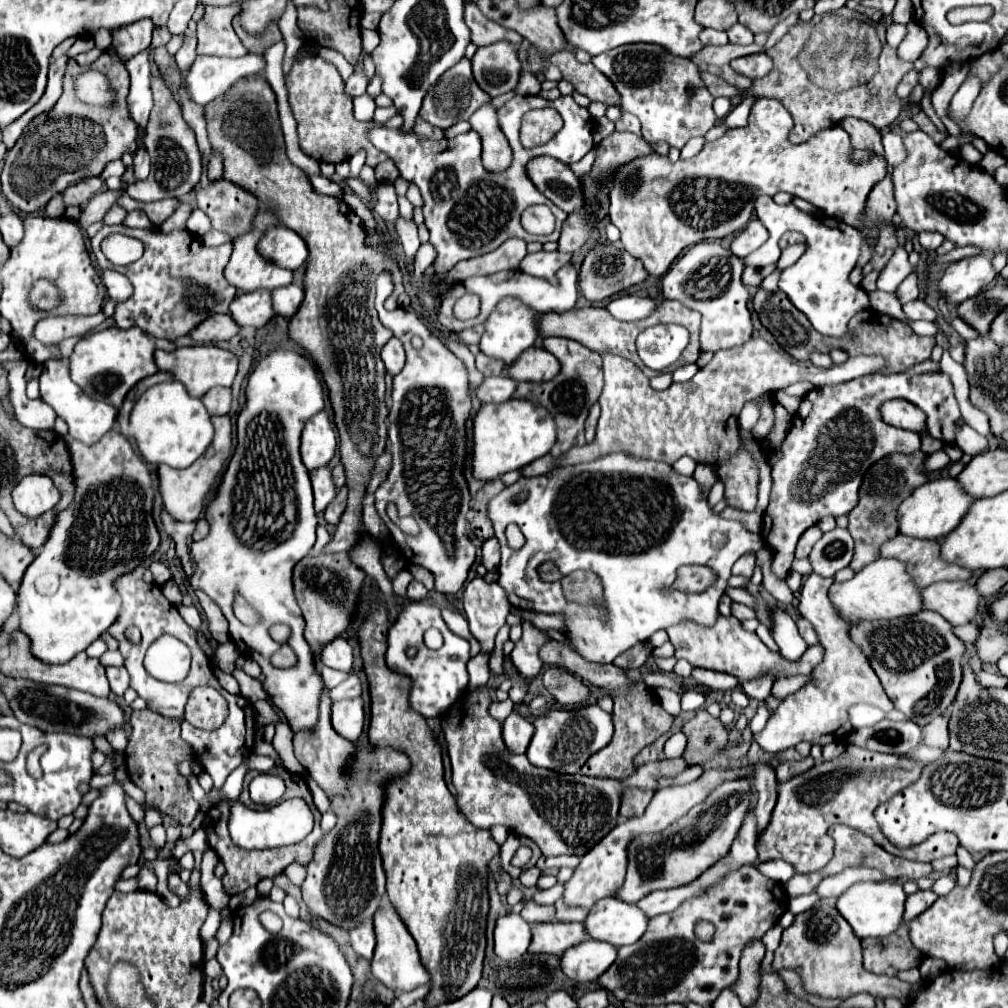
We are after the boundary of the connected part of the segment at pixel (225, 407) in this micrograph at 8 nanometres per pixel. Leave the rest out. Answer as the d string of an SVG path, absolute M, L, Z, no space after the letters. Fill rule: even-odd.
M214 388L214 390L206 392L206 396L202 396L202 402L212 416L228 414L230 404L232 404L232 390L230 388Z

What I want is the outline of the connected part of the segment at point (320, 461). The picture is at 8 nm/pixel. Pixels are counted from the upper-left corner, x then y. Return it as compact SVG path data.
M318 412L312 416L302 430L302 462L308 470L328 464L336 454L336 434L330 424L328 412Z

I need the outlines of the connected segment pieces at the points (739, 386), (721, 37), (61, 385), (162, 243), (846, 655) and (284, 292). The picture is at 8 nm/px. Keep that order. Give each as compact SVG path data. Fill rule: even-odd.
M752 336L746 344L718 350L710 364L700 368L692 380L672 384L668 390L658 392L650 386L650 380L634 362L606 352L604 390L598 400L602 416L594 442L582 448L572 448L562 458L546 454L544 458L538 458L538 462L524 466L520 472L522 476L540 476L560 464L584 464L610 452L626 452L634 458L648 458L666 464L674 464L682 456L690 456L696 462L712 464L718 470L718 476L726 484L728 506L750 512L756 508L758 466L744 450L744 442L738 434L738 414L746 400L758 398L762 390L780 390L798 380L810 380L814 386L824 386L876 374L882 368L886 368L884 356L866 354L848 358L844 364L834 364L830 368L804 368L790 354L772 346L762 336Z
M704 28L702 34L700 34L700 38L702 38L704 44L726 44L728 42L726 32L714 30L714 28Z
M46 362L44 372L40 374L38 380L40 380L42 400L48 402L56 410L56 414L68 424L68 428L70 428L68 432L72 438L86 442L86 444L94 444L94 442L98 442L98 438L102 438L102 434L106 434L108 430L114 428L118 410L106 402L98 402L98 400L90 398L88 394L82 394L82 390L70 380L68 362Z
M104 226L92 240L92 252L100 264L100 268L112 268L128 276L130 284L134 286L134 294L120 302L114 312L114 322L118 328L132 328L138 326L150 336L176 340L180 336L190 334L206 316L218 312L230 312L230 302L236 298L236 288L224 278L224 268L230 260L232 244L220 244L208 248L200 242L200 238L186 230L172 230L162 232L158 228L134 230L126 226ZM108 234L126 234L132 238L142 240L144 256L128 266L114 266L100 250L100 242Z
M808 574L804 578L798 610L816 628L820 644L824 646L826 654L822 664L818 664L818 670L812 672L812 680L802 690L786 696L776 708L776 712L768 718L766 728L754 734L756 744L770 754L782 752L786 748L794 748L800 742L812 742L824 746L826 742L846 740L846 736L852 732L852 724L848 720L848 708L854 704L862 704L862 702L872 704L884 712L890 712L894 708L882 684L878 682L878 676L874 674L874 670L870 670L866 656L862 656L858 646L850 642L848 624L840 618L840 614L834 610L834 604L828 598L830 586L832 580L826 580L818 574Z
M290 284L286 288L276 288L272 292L272 302L274 302L276 314L286 316L286 318L290 318L298 310L298 306L302 304L302 298L304 298L304 290L296 284Z

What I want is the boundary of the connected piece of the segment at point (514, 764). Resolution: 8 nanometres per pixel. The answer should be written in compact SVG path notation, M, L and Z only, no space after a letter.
M488 688L474 692L466 690L441 720L452 762L456 804L476 828L488 830L502 824L512 834L534 840L544 856L584 856L618 824L618 810L626 788L646 788L656 792L660 778L678 776L688 768L684 758L654 760L642 764L636 774L626 780L590 778L582 774L570 776L536 768L524 754L518 756L508 752L502 742L502 724L488 714L488 706Z

